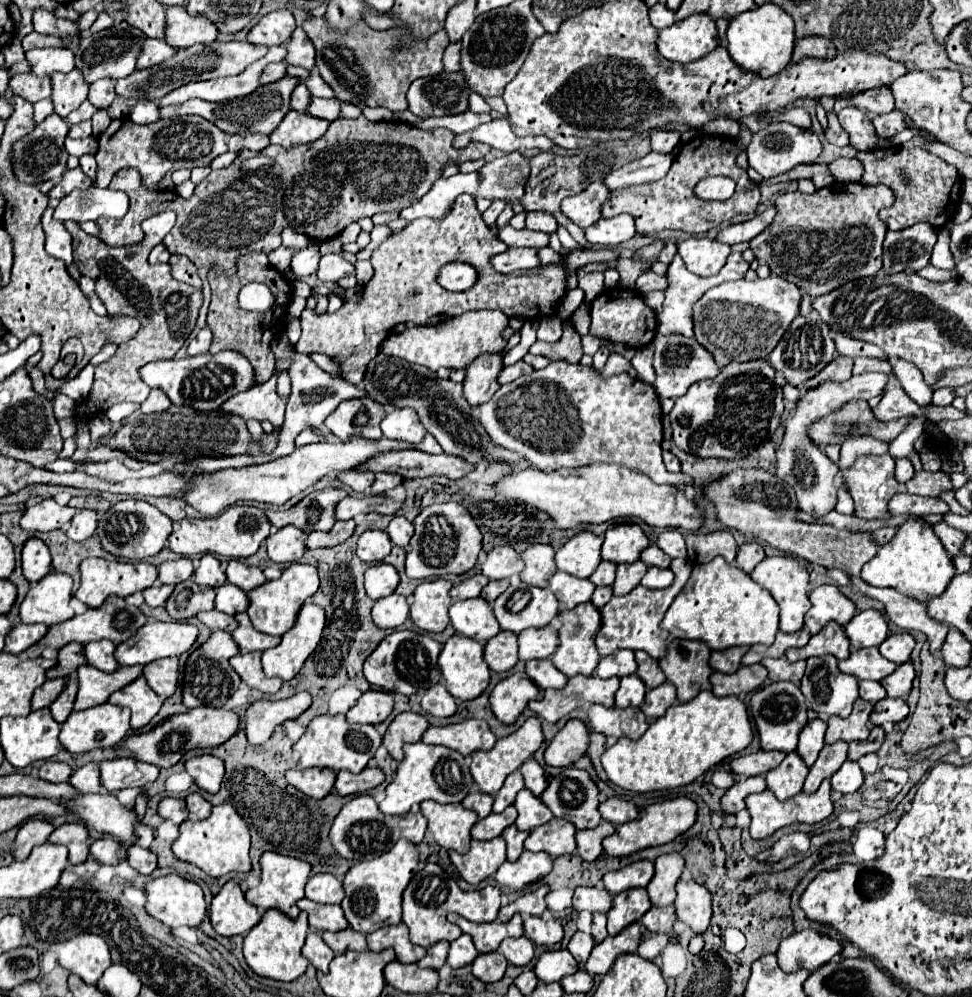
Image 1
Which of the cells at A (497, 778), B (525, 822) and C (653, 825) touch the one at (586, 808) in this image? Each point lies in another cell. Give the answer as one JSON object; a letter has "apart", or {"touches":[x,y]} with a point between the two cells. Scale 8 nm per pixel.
{"A":"apart","B":{"touches":[546,806]},"C":"apart"}

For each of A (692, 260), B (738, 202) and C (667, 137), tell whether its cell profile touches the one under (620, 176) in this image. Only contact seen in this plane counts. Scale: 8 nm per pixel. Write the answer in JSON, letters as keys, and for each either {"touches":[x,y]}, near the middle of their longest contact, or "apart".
{"A":"apart","B":{"touches":[645,182]},"C":{"touches":[660,151]}}

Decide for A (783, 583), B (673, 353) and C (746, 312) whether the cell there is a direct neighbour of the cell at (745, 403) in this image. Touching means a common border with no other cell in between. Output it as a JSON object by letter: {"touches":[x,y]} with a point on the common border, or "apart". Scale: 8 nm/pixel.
{"A":"apart","B":{"touches":[697,382]},"C":{"touches":[743,361]}}

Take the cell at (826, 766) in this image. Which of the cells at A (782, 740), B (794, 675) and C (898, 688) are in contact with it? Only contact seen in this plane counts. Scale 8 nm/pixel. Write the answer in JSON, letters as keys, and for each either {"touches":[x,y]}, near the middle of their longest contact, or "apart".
{"A":"apart","B":"apart","C":"apart"}

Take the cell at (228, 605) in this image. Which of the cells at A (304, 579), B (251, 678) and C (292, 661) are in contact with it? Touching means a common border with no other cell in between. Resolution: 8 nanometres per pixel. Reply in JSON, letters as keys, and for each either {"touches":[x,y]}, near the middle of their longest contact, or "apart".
{"A":{"touches":[248,601]},"B":"apart","C":"apart"}

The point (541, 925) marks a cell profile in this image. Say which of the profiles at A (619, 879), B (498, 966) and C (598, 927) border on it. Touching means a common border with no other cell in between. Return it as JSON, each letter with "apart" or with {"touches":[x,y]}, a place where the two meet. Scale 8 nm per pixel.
{"A":"apart","B":"apart","C":"apart"}

